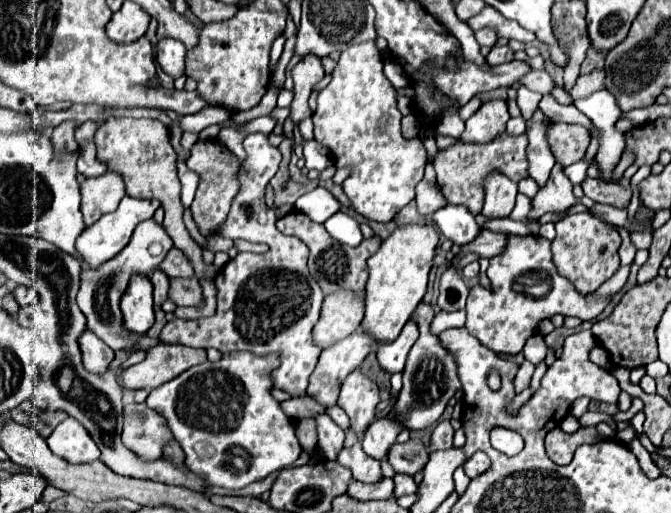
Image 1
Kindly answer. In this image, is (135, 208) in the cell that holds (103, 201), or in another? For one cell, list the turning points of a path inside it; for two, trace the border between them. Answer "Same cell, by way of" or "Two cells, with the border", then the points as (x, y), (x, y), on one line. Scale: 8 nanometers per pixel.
Two cells, with the border (85, 226), (93, 225), (102, 215), (115, 211), (122, 197), (127, 194)

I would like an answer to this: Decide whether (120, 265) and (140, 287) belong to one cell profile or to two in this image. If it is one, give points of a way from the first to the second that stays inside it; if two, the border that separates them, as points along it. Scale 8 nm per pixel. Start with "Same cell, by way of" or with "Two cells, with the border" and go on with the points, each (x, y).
Two cells, with the border (147, 335), (134, 335), (123, 326), (120, 301), (135, 274), (149, 276)

